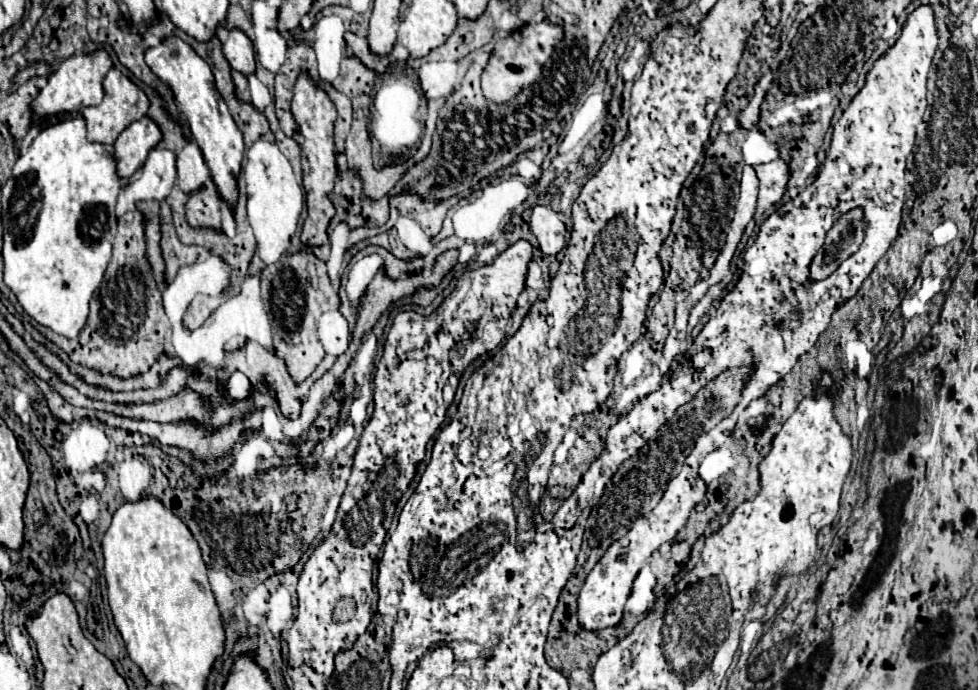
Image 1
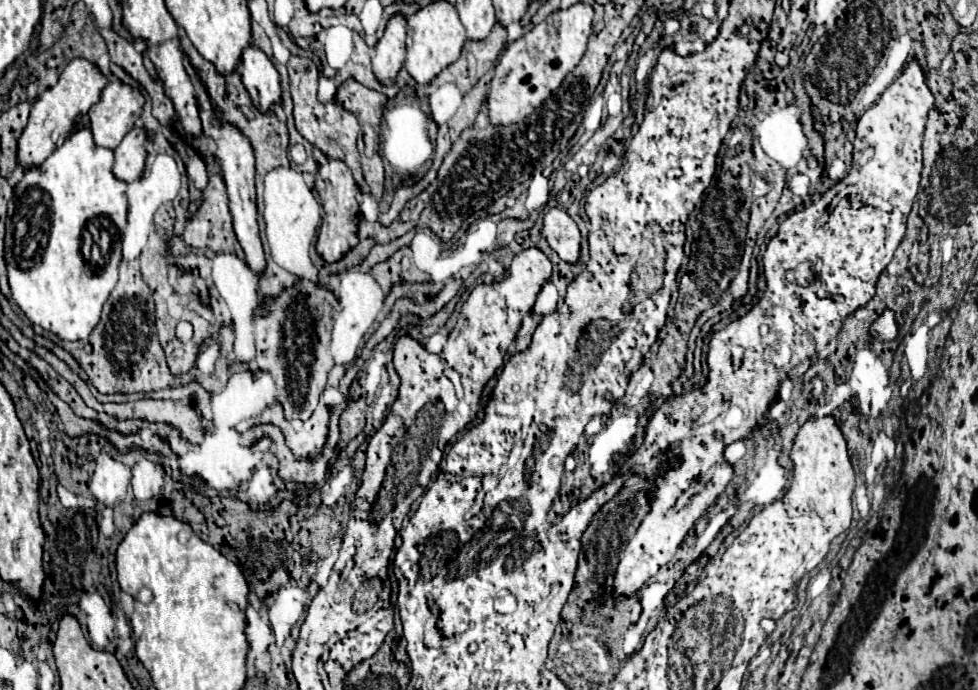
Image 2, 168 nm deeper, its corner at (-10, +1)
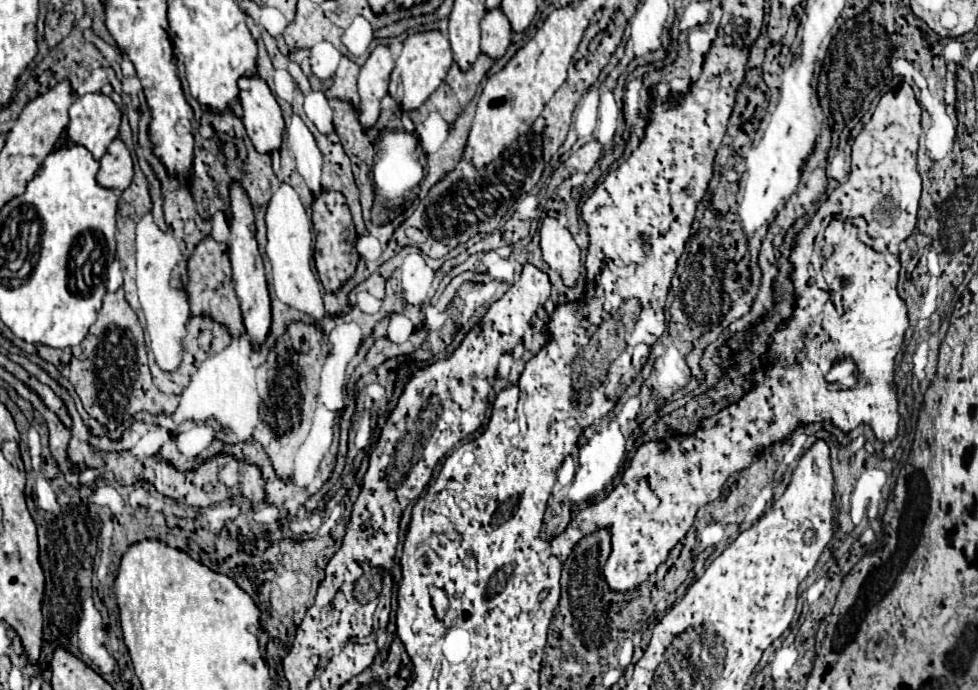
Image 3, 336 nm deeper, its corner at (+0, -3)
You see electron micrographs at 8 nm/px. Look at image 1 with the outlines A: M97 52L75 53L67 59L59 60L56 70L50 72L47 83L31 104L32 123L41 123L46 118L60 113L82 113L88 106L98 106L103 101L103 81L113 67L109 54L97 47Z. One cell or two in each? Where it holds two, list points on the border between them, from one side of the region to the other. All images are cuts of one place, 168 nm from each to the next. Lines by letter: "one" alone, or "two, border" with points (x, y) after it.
A: one

